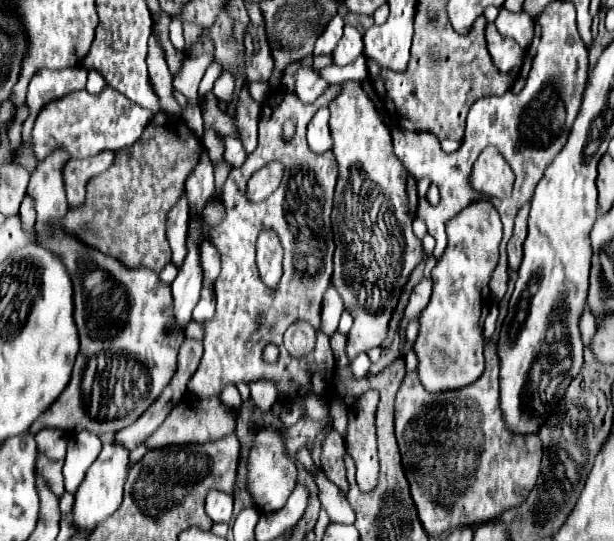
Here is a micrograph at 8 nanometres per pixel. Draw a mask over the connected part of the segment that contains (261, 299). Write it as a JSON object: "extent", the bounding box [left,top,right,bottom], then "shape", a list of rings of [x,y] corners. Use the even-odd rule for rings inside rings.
{"extent":[187,85,339,401],"shape":[[[331,85],[315,103],[303,105],[297,113],[297,133],[293,141],[281,141],[281,125],[283,119],[267,119],[267,103],[261,107],[259,121],[259,145],[257,151],[247,157],[247,161],[233,169],[217,193],[213,183],[213,169],[207,153],[199,161],[197,169],[187,181],[187,199],[189,209],[201,221],[201,243],[211,243],[221,257],[221,273],[215,281],[215,301],[217,311],[211,321],[203,325],[203,359],[199,363],[197,373],[191,377],[187,389],[197,397],[215,397],[229,383],[237,381],[257,381],[257,379],[273,379],[279,385],[279,395],[295,401],[307,399],[309,395],[327,395],[329,393],[329,375],[321,377],[321,367],[317,355],[311,353],[307,357],[295,359],[283,347],[283,333],[295,321],[307,321],[317,331],[317,347],[315,351],[329,351],[329,337],[321,331],[321,301],[323,293],[331,283],[333,271],[333,231],[331,231],[331,209],[333,209],[333,191],[337,183],[337,161],[335,157],[325,157],[311,153],[305,131],[309,119],[317,113],[317,109],[327,107],[337,95],[339,85]],[[279,161],[283,163],[283,179],[275,193],[271,193],[261,203],[249,203],[245,199],[245,187],[249,177],[261,167]],[[211,195],[221,201],[225,207],[225,215],[221,223],[207,225],[203,217],[203,209]],[[263,229],[275,229],[279,233],[281,245],[285,249],[283,259],[283,277],[277,287],[265,287],[259,279],[259,271],[255,265],[255,241]],[[269,299],[285,299],[287,303],[269,303]],[[267,343],[279,345],[279,361],[275,367],[265,367],[263,349]]]}

